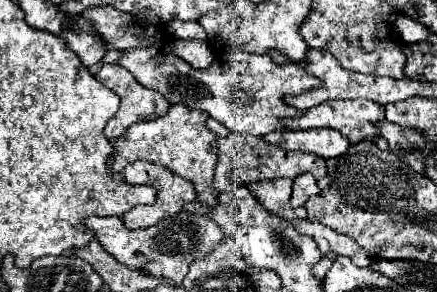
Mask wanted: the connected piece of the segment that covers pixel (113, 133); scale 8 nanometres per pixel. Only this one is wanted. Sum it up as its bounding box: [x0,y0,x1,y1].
[95,63,169,139]

